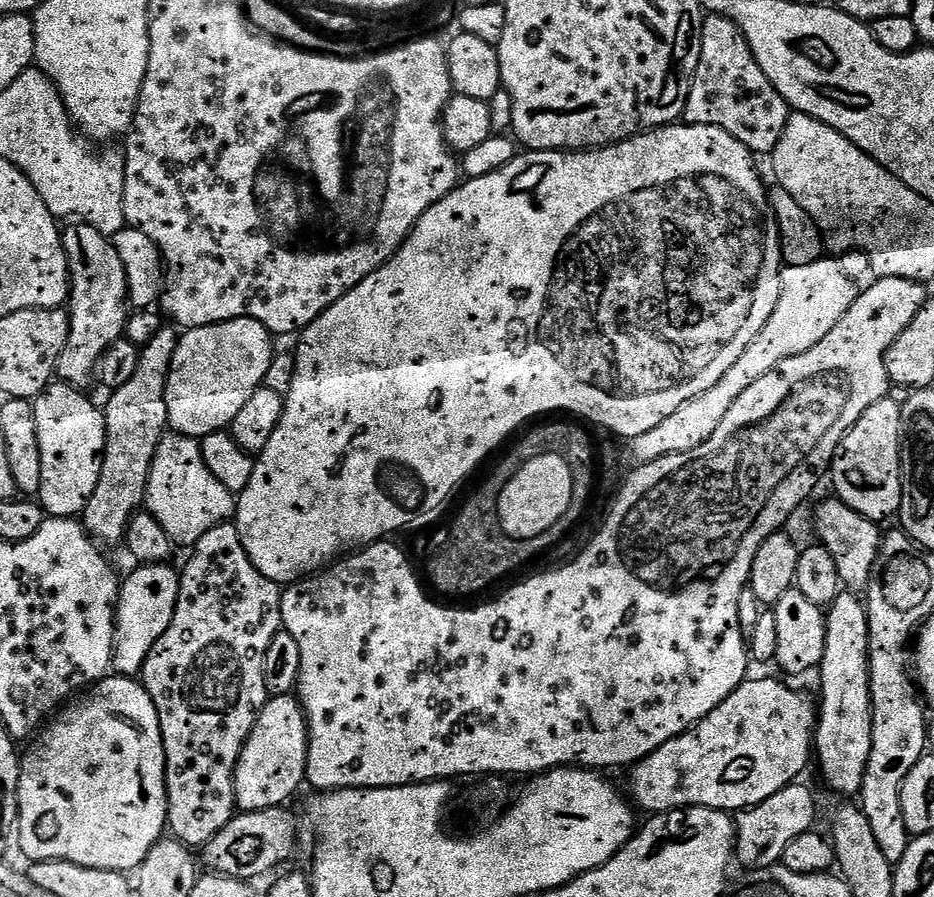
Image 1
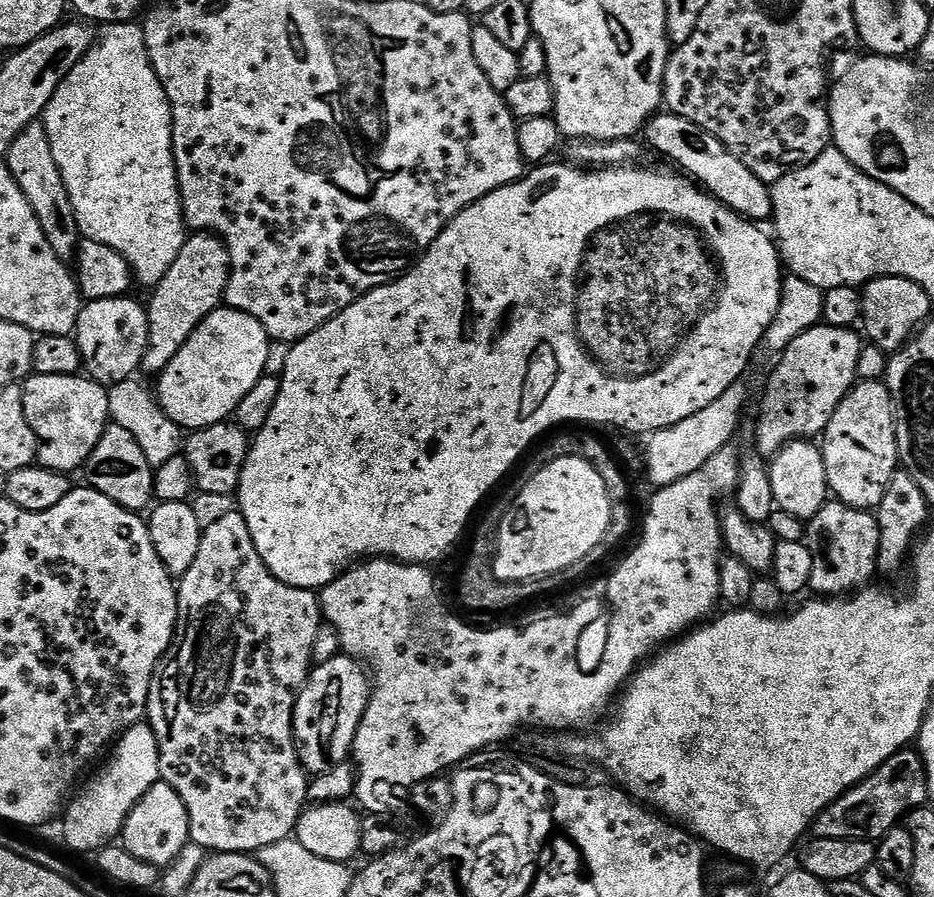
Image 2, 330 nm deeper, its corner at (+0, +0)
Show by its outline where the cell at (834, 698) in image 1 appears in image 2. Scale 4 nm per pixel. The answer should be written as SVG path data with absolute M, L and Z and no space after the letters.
M829 502L813 520L806 524L806 543L814 558L814 574L812 575L813 593L824 598L844 598L865 587L872 575L877 575L876 559L880 553L880 527L871 511L855 508L849 504Z

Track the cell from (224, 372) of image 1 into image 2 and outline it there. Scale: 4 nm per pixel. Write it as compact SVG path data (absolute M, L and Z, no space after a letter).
M221 306L188 335L188 340L160 371L157 379L160 381L154 387L155 399L159 400L161 410L182 430L225 423L235 413L242 398L246 398L246 394L250 394L250 390L254 390L256 383L266 375L269 351L270 337L258 318L237 308Z

